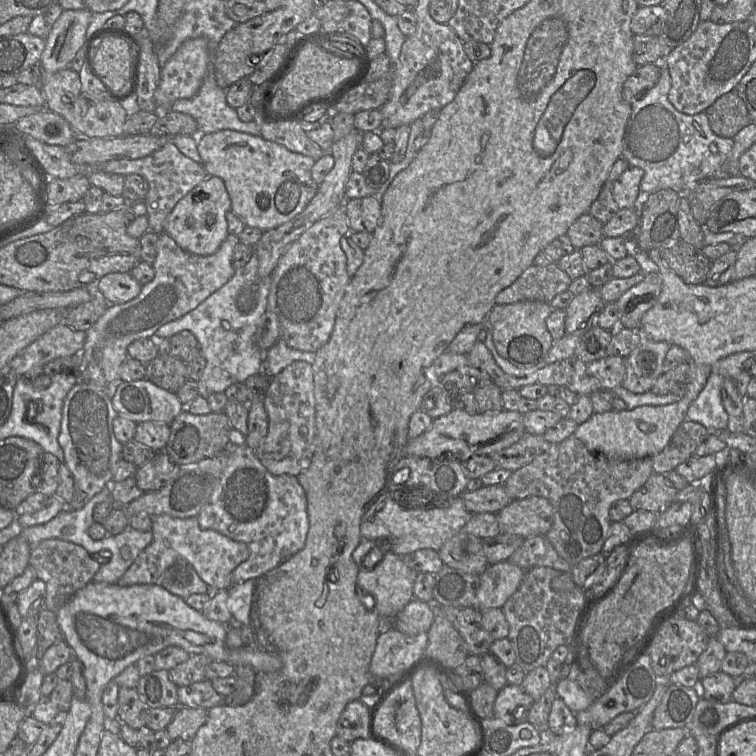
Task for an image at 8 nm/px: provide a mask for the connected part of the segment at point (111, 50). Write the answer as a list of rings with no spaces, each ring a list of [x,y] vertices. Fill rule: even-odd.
[[[117,35],[98,38],[91,51],[93,68],[114,92],[131,95],[135,90],[135,64],[131,43]]]

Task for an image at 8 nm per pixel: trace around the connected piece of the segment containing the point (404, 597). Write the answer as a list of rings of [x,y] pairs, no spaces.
[[[393,551],[385,553],[373,569],[359,569],[357,585],[365,592],[359,595],[360,601],[381,617],[382,630],[394,627],[394,618],[414,598],[413,588],[417,574],[404,562],[403,556]]]

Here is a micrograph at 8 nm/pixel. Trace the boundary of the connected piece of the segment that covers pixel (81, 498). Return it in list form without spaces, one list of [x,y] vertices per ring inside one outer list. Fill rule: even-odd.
[[[77,382],[68,392],[62,408],[58,442],[64,453],[64,463],[73,475],[75,493],[72,501],[64,504],[62,511],[81,509],[94,495],[113,482],[123,446],[113,432],[113,421],[117,415],[110,394],[101,386]]]

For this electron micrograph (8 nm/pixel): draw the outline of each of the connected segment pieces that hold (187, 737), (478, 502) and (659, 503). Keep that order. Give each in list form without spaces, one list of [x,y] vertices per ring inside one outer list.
[[[178,707],[165,731],[171,740],[181,739],[191,743],[199,728],[206,722],[207,712],[204,708]]]
[[[504,485],[483,486],[475,491],[465,491],[460,497],[471,514],[498,513],[511,502]]]
[[[653,473],[644,485],[630,497],[633,510],[646,510],[659,514],[676,499],[677,490],[663,474]]]

